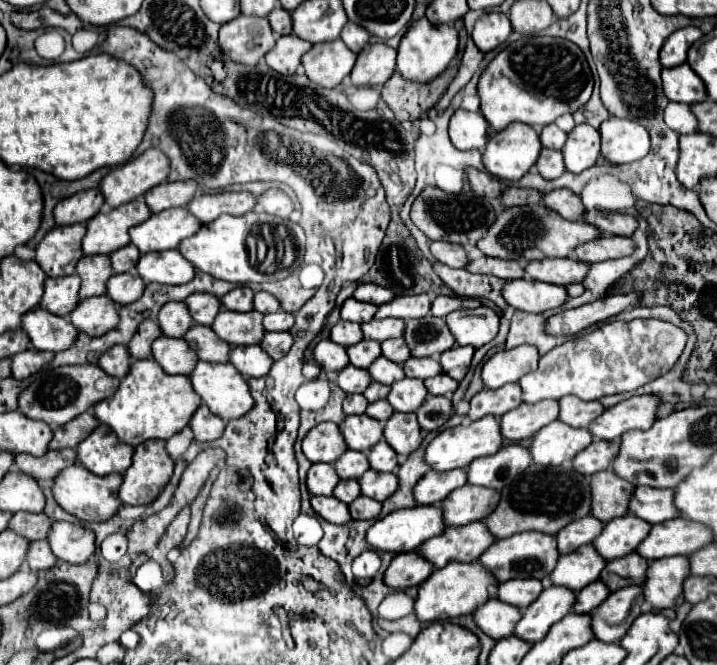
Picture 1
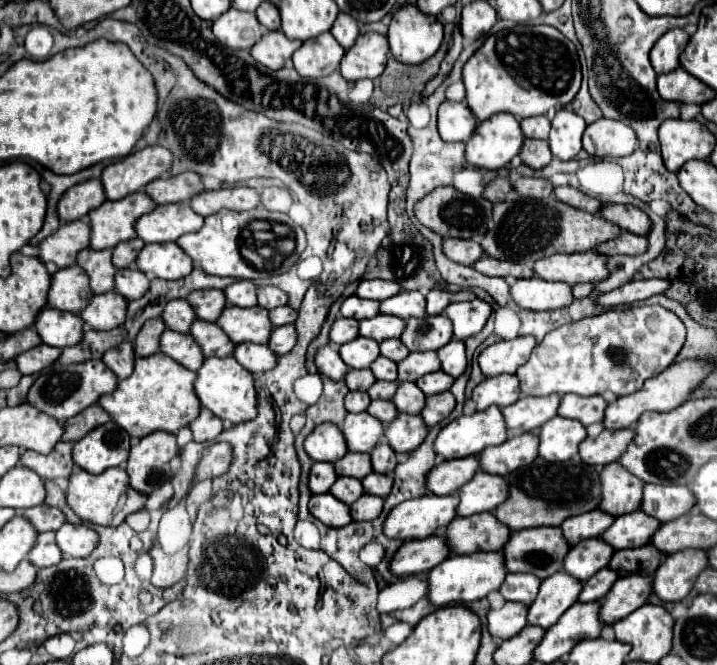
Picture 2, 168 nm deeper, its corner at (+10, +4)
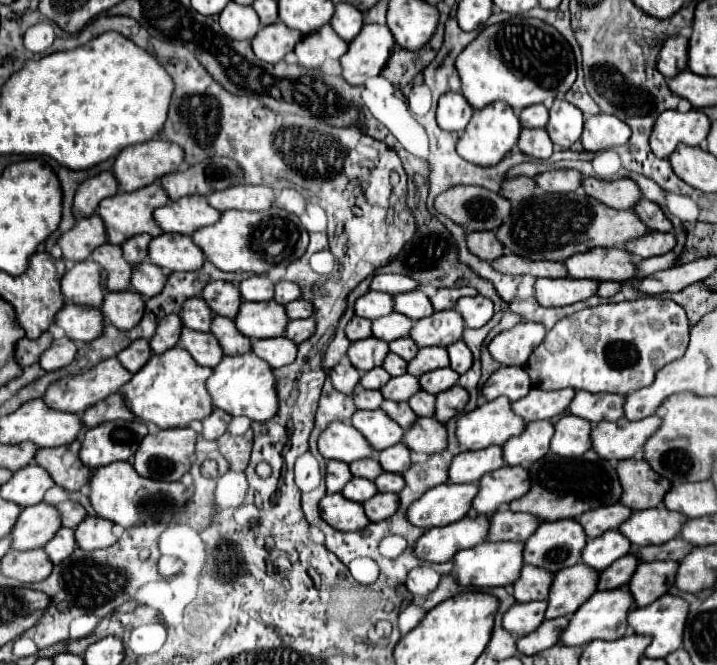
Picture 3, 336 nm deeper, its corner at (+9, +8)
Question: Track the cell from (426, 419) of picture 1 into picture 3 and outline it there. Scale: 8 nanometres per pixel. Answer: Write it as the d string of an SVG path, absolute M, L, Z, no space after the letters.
M453 385L453 389L447 389L445 393L437 395L437 403L435 403L435 419L445 423L451 417L455 417L457 413L463 411L463 407L467 405L469 395L461 385Z

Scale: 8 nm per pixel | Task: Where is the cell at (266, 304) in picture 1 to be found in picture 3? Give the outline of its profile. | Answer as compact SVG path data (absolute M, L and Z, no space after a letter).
M279 281L277 285L275 285L275 301L277 303L281 303L281 305L285 305L285 303L289 303L289 301L295 301L295 299L299 299L299 287L295 285L295 283L289 283L289 281Z

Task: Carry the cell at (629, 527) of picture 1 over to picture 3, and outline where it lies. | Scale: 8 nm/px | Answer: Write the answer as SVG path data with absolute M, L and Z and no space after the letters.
M665 507L633 511L627 521L619 525L619 533L633 545L661 545L661 541L675 539L685 517Z

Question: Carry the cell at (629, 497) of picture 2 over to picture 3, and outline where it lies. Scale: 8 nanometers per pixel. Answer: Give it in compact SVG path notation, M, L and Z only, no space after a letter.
M623 459L617 463L619 483L623 487L621 505L629 509L651 509L661 503L661 493L669 489L669 481L657 477L643 459Z

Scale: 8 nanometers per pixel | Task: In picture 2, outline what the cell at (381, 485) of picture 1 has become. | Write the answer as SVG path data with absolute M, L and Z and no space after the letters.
M370 473L368 477L362 479L362 485L366 489L366 493L370 495L378 495L378 497L386 497L392 489L394 479L388 475L380 475L380 473Z

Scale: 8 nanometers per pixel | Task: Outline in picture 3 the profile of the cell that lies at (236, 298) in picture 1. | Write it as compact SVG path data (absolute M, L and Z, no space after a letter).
M253 275L241 281L239 291L245 301L271 301L273 299L273 283L265 275Z

